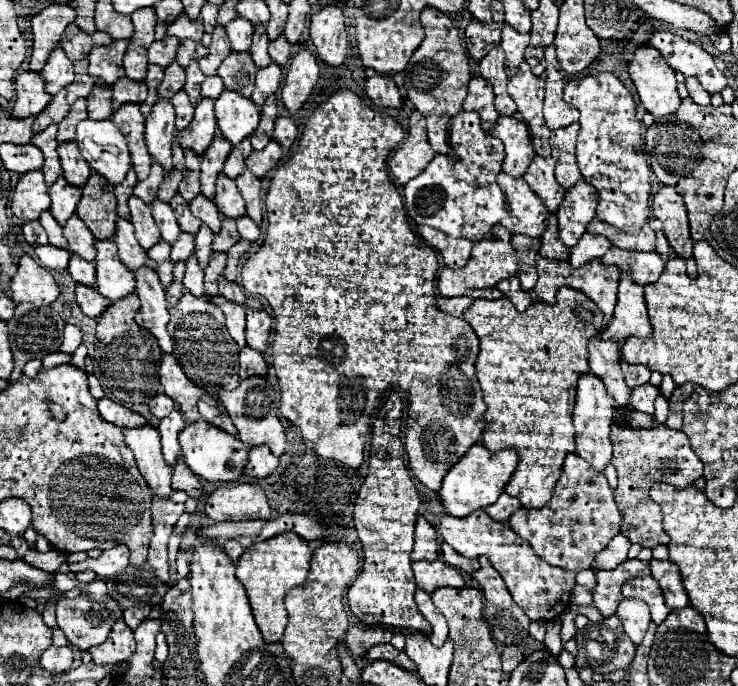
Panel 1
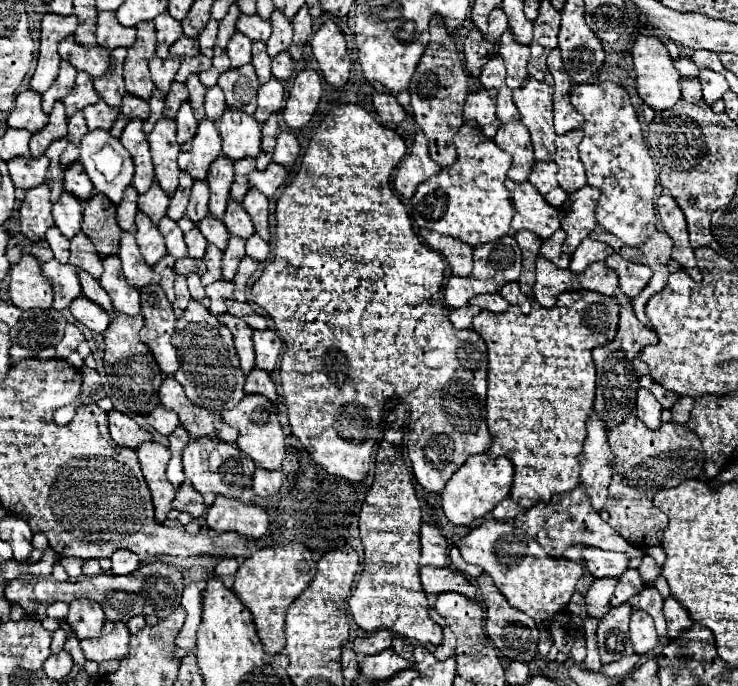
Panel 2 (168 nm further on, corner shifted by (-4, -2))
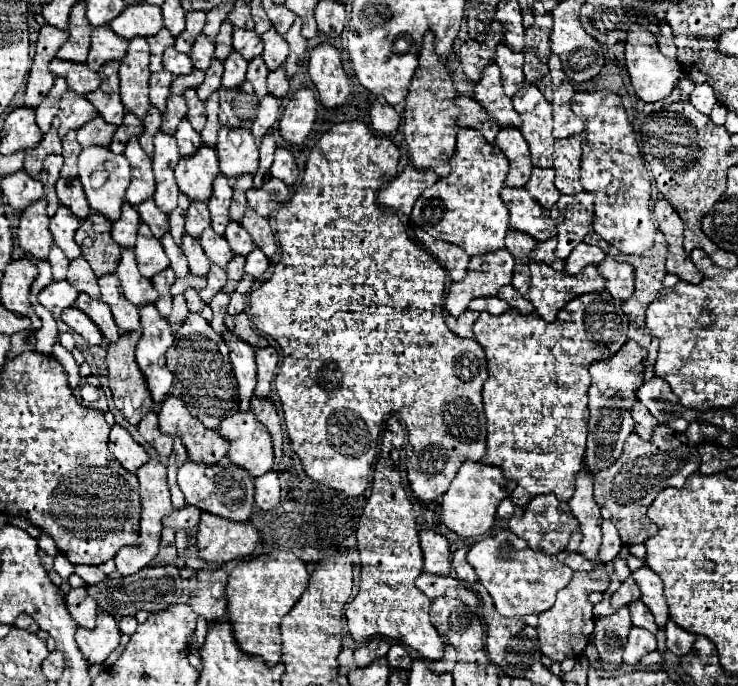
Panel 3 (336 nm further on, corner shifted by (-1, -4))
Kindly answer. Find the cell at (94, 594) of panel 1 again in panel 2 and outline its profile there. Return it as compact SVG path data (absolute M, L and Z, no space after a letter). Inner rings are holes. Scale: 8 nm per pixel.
M77 599L69 603L69 613L67 621L71 629L75 631L77 639L93 639L101 635L103 623L105 623L105 613L97 601L89 599Z

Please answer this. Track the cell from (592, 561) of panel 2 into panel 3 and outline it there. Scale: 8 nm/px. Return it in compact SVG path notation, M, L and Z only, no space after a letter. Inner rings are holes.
M562 551L558 555L558 561L566 563L572 571L592 571L594 569L594 565L588 559L584 559L582 555L578 555L574 551Z

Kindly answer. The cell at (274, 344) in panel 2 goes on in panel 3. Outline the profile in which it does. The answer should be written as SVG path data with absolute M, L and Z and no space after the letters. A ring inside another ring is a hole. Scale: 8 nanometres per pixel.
M274 347L256 349L256 363L258 363L258 385L256 385L256 397L268 399L270 383L274 379L276 367L278 367L278 351Z

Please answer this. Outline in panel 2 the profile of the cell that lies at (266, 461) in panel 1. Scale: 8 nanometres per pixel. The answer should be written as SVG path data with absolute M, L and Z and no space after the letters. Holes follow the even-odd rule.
M255 469L255 475L253 475L253 491L257 495L261 495L261 497L273 495L273 493L279 491L281 479L283 479L283 473L279 469L275 469L275 471Z

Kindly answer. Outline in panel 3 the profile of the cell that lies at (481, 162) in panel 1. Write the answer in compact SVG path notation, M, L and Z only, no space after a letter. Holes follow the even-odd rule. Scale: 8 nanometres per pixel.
M460 129L456 139L456 151L450 159L452 173L422 193L422 199L418 199L414 205L412 221L432 237L462 247L468 255L484 255L490 251L498 251L504 247L504 237L510 229L508 211L500 199L500 189L504 187L504 179L508 175L508 159L494 145L486 143L486 139L474 129Z

